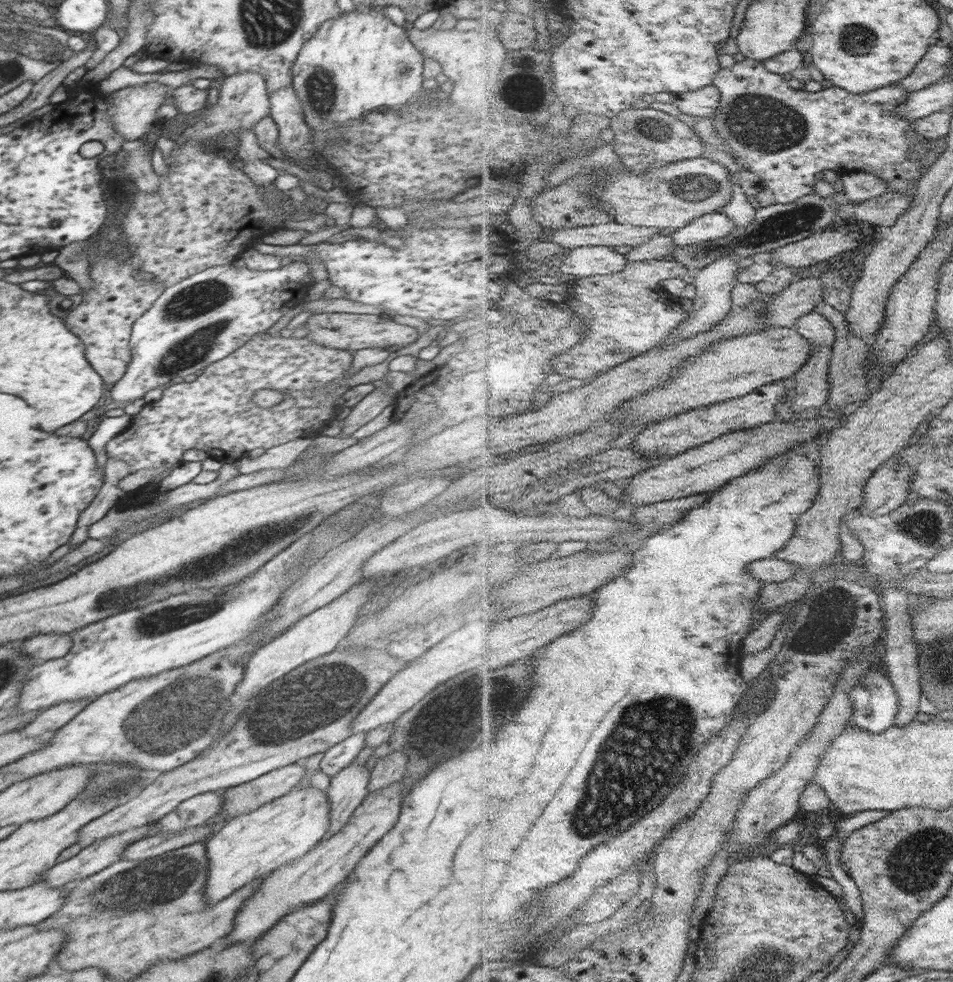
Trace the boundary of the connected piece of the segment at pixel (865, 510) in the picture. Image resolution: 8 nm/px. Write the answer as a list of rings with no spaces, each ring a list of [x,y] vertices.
[[[902,454],[888,460],[870,479],[865,506],[858,513],[862,516],[884,516],[902,508],[910,498],[917,478],[915,473],[916,469],[905,463]]]

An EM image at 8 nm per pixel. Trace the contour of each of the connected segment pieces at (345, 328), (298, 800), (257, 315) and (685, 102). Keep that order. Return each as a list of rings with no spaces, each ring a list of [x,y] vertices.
[[[319,313],[310,316],[305,322],[308,329],[307,337],[326,348],[341,348],[342,350],[360,350],[364,348],[383,347],[389,348],[395,345],[407,346],[416,341],[418,329],[394,322],[388,316],[376,316],[372,314],[344,314]]]
[[[309,785],[308,789],[297,786],[290,793],[274,799],[268,804],[262,804],[260,808],[248,814],[241,814],[218,826],[204,842],[208,857],[207,877],[203,888],[205,900],[209,904],[224,900],[239,888],[253,882],[253,880],[265,878],[277,868],[290,864],[303,854],[306,854],[326,834],[329,827],[330,814],[331,808],[326,790],[322,791],[311,785]]]
[[[300,258],[270,271],[254,271],[246,266],[236,267],[236,284],[227,288],[228,298],[204,314],[198,314],[192,318],[176,318],[176,320],[164,318],[164,322],[160,322],[160,320],[150,322],[150,309],[148,309],[148,312],[140,316],[140,319],[136,320],[131,328],[131,361],[125,375],[110,387],[112,402],[134,402],[138,398],[143,398],[146,392],[150,392],[154,388],[163,388],[163,385],[168,382],[178,384],[186,378],[186,375],[197,374],[199,370],[205,369],[209,364],[226,358],[257,334],[266,332],[286,315],[290,308],[306,300],[308,286],[304,280],[308,274],[310,274],[309,265]]]
[[[711,84],[700,90],[676,95],[675,105],[686,114],[695,118],[715,116],[722,107],[722,92],[718,85]]]

